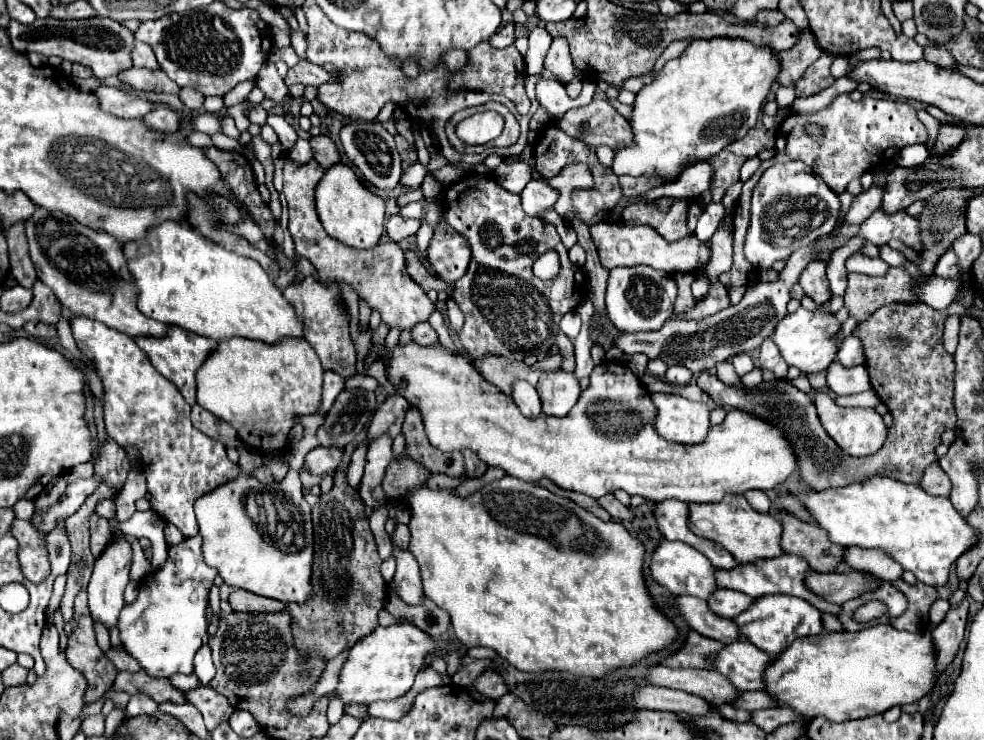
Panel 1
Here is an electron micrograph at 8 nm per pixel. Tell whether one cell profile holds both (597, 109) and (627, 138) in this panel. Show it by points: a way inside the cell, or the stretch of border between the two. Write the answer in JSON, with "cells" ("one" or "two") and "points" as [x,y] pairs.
{"cells":"one","points":[[608,125]]}

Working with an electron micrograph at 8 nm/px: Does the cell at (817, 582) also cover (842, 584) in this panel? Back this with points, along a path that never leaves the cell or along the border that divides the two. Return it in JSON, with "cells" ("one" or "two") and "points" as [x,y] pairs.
{"cells":"one","points":[[829,580]]}

